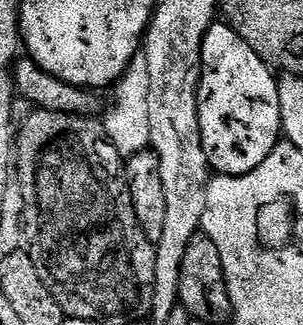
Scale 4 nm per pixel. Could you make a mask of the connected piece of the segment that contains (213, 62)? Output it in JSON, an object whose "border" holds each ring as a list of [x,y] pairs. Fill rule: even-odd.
{"border":[[[227,21],[213,22],[204,37],[202,46],[202,64],[200,65],[200,92],[203,95],[200,103],[200,131],[202,148],[208,157],[209,167],[217,175],[237,178],[254,172],[270,156],[276,143],[281,141],[280,105],[278,104],[277,75],[250,48],[242,36]]]}

